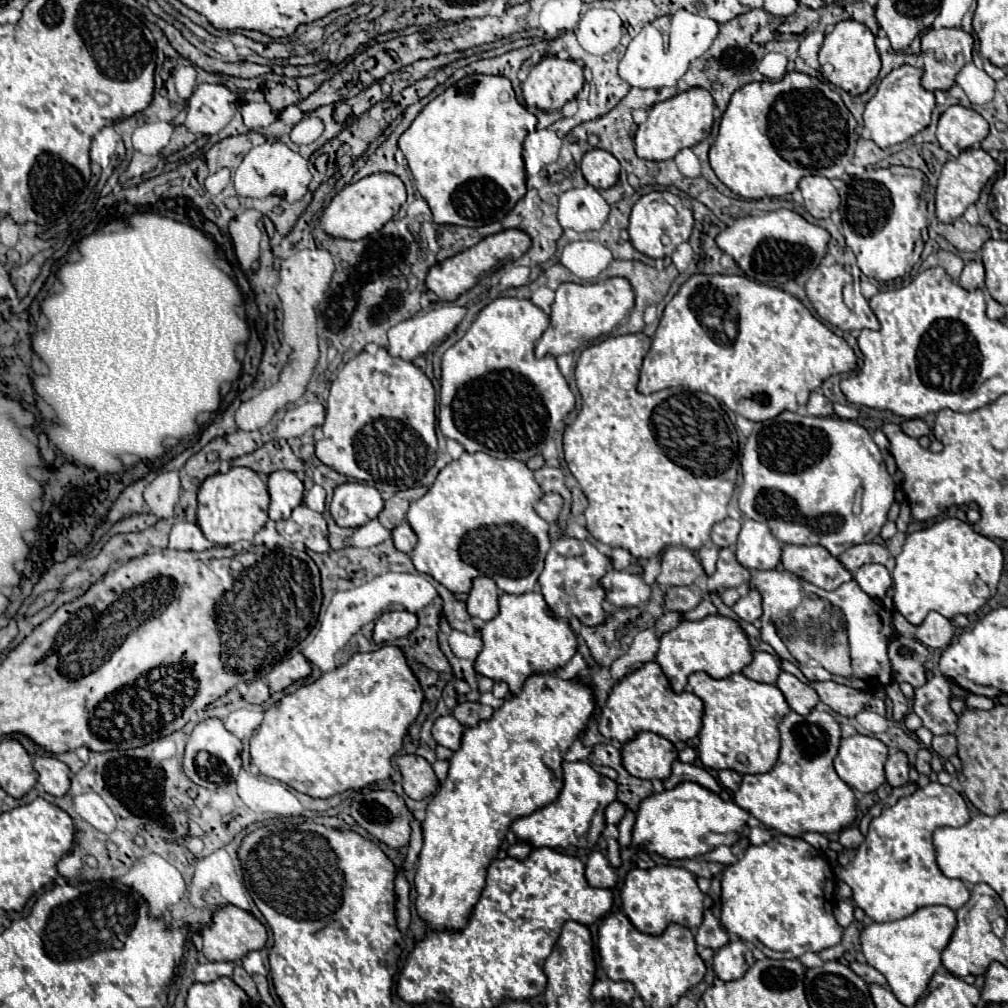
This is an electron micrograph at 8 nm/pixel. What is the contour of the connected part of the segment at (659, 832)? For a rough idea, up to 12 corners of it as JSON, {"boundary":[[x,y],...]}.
{"boundary":[[697,783],[643,799],[631,847],[693,859],[747,811]]}

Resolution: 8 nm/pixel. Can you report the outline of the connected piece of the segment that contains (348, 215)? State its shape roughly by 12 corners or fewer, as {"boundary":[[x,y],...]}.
{"boundary":[[399,177],[343,187],[321,215],[327,235],[357,241],[405,203]]}

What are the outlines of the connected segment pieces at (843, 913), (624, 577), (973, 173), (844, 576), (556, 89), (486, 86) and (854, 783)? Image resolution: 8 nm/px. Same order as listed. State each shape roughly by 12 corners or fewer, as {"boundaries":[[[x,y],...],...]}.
{"boundaries":[[[840,901],[834,909],[839,925],[846,928],[854,920],[854,908]],[[611,569],[603,577],[607,603],[647,603],[651,585],[637,573]],[[981,147],[943,165],[937,219],[953,223],[995,173]],[[783,545],[787,571],[825,591],[851,573],[825,547]],[[545,57],[525,79],[527,107],[553,111],[581,91],[575,61]],[[469,75],[399,137],[441,225],[525,195],[537,119],[509,79]],[[855,733],[841,741],[835,771],[851,789],[885,783],[885,743]]]}

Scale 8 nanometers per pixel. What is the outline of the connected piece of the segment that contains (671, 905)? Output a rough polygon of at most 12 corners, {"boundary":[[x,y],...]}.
{"boundary":[[687,869],[629,871],[621,901],[647,935],[693,931],[705,893]]}

